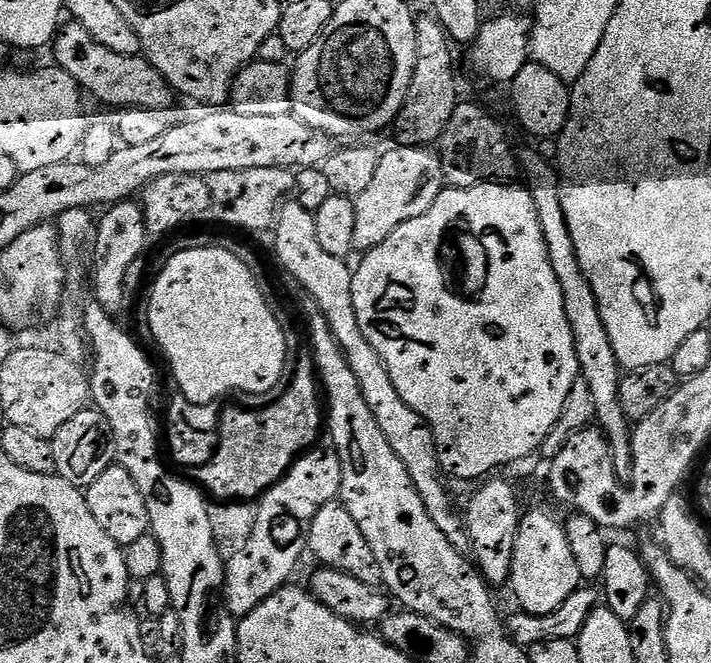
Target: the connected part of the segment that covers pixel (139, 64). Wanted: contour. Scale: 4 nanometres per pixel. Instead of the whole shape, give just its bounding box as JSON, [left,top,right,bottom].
[55,22,174,110]

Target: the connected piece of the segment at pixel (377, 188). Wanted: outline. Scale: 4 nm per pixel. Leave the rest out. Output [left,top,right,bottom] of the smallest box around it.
[354,146,446,254]

